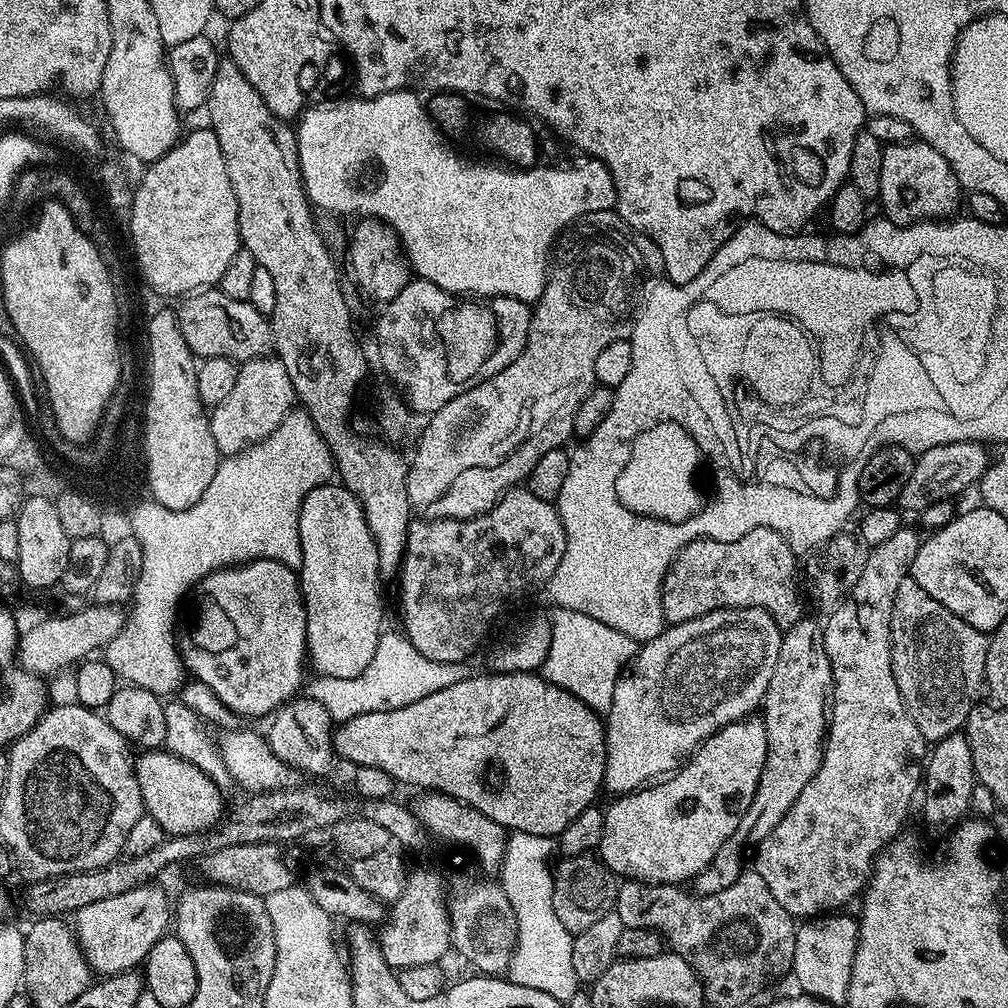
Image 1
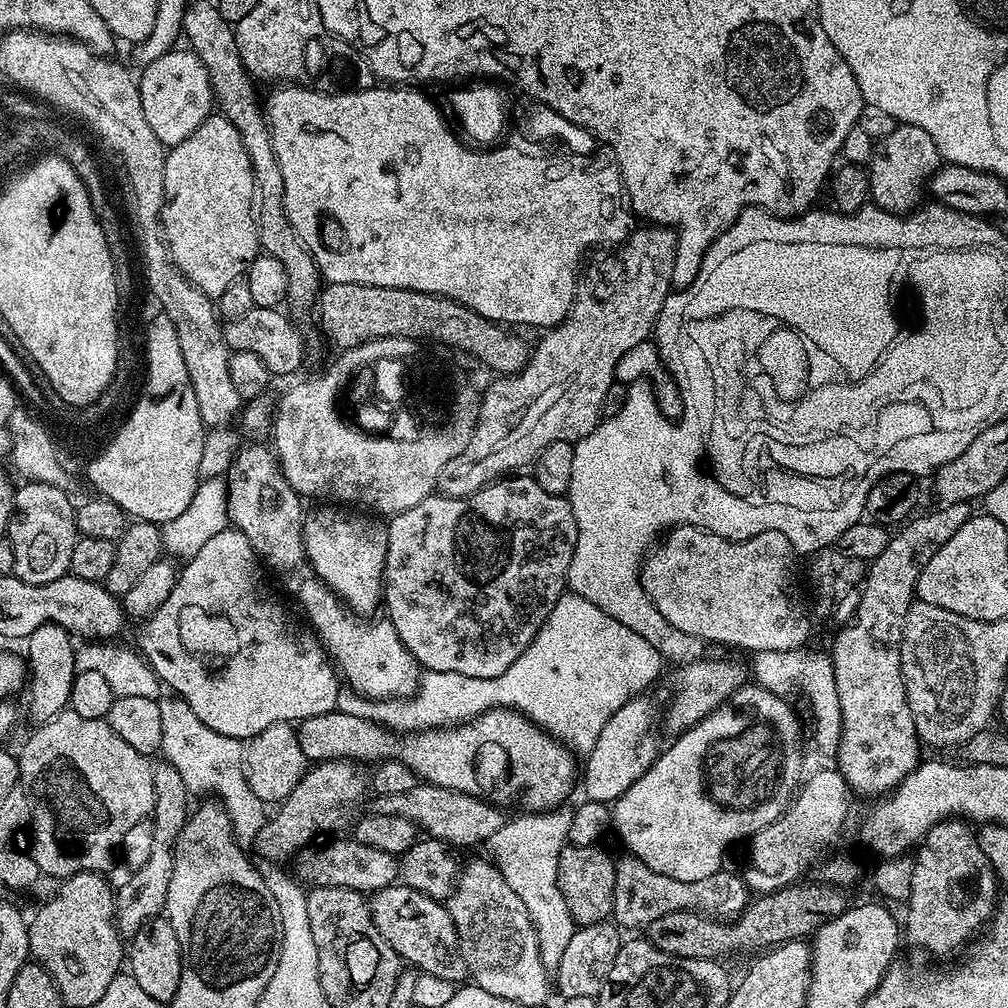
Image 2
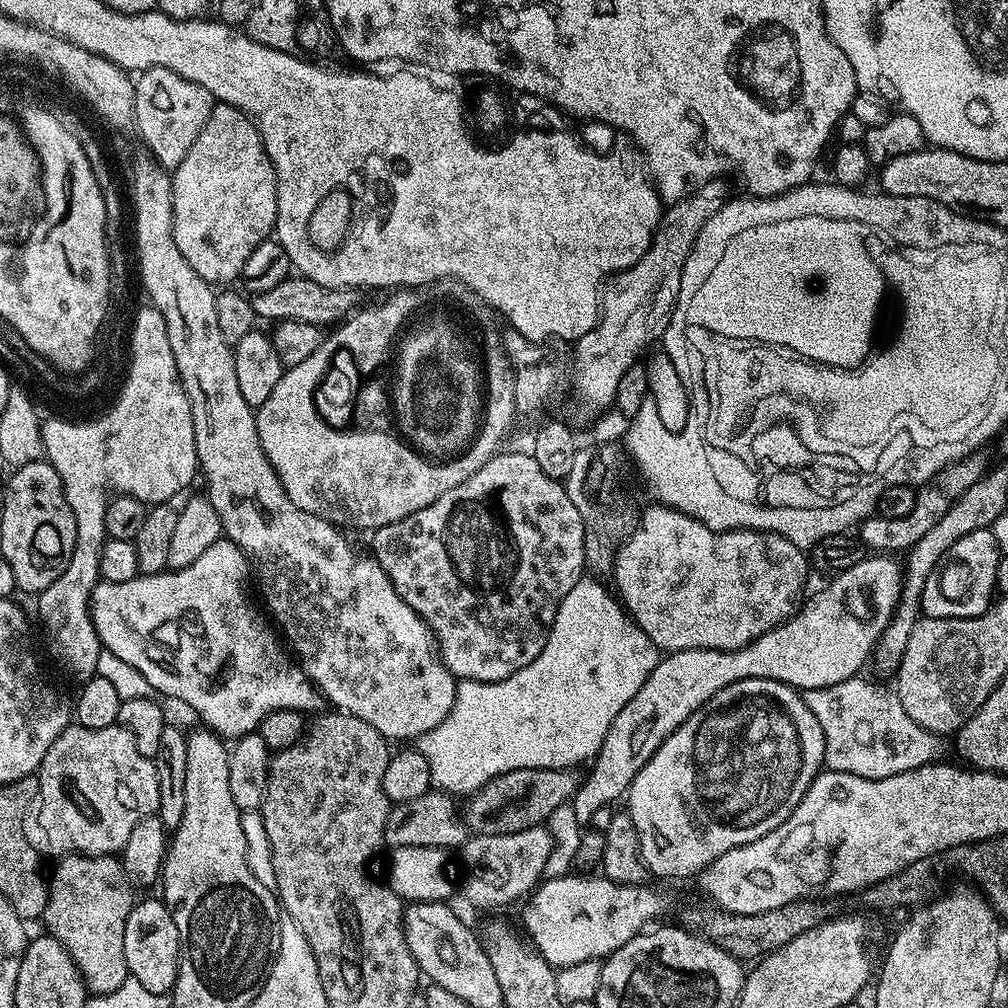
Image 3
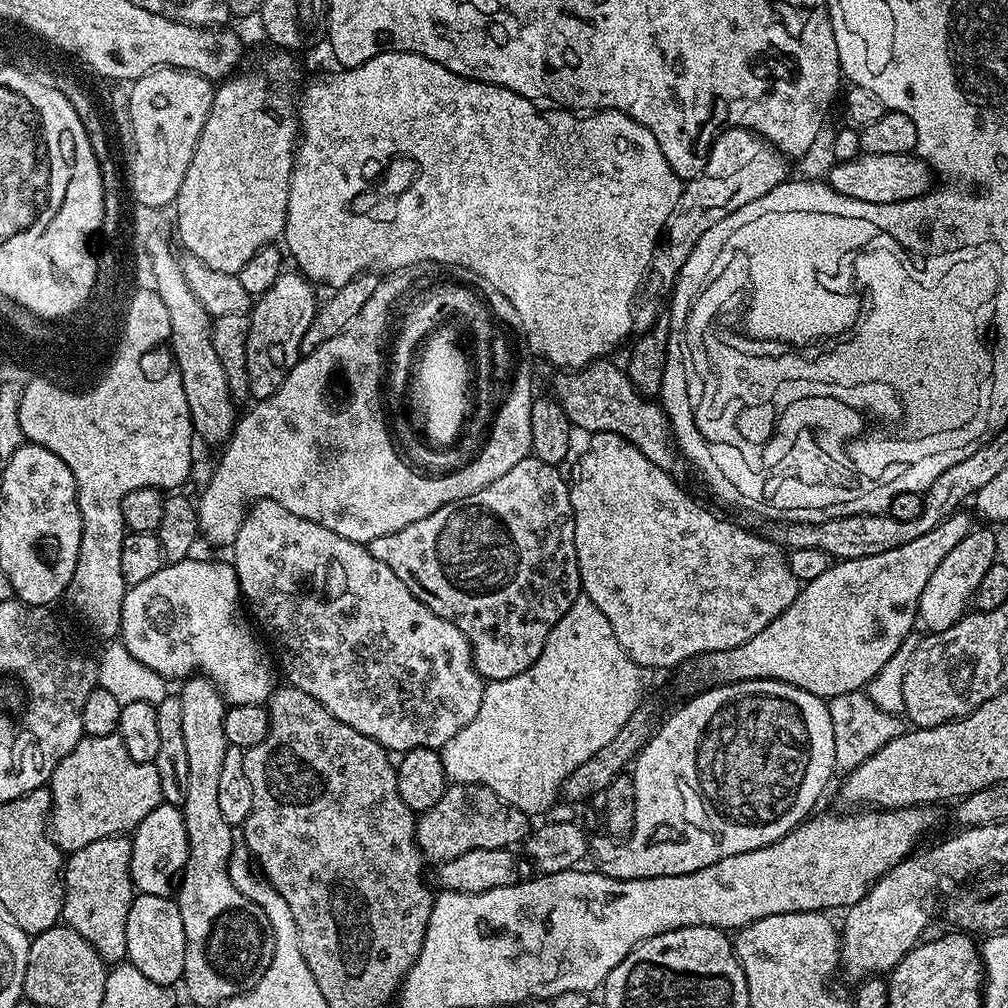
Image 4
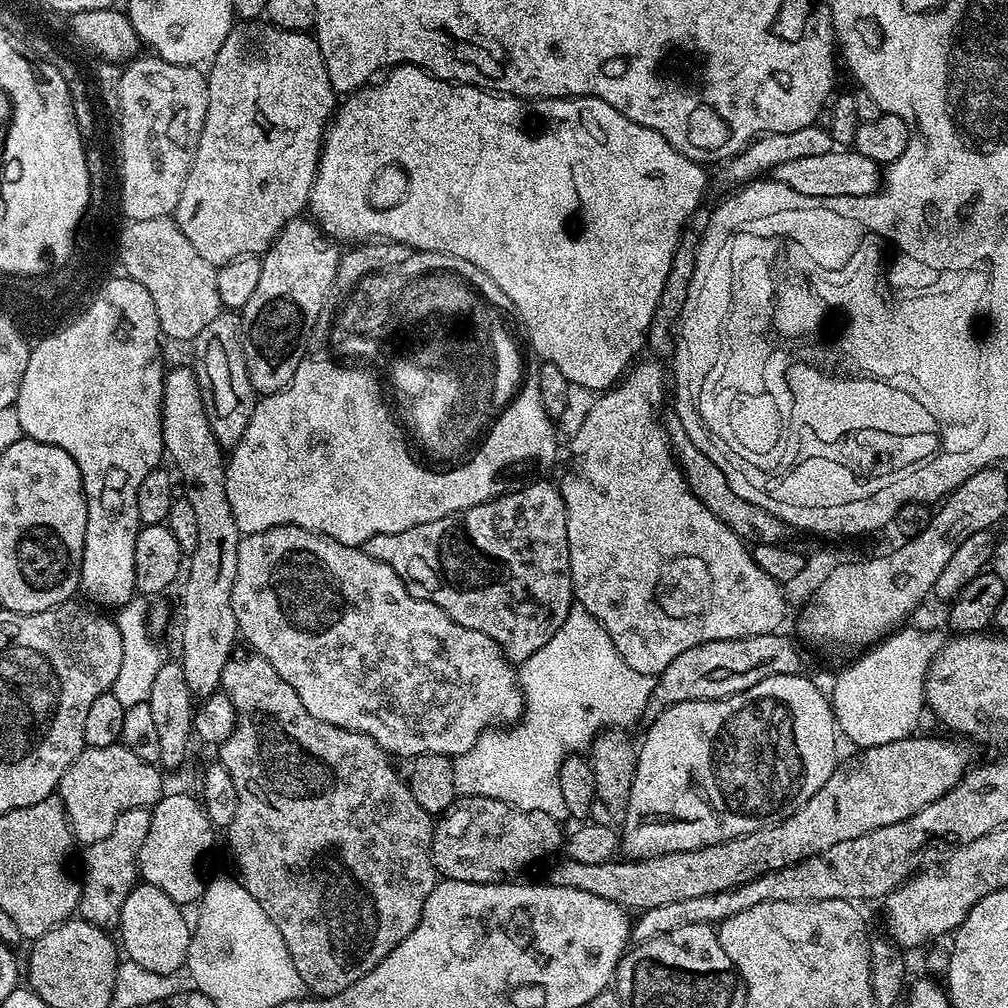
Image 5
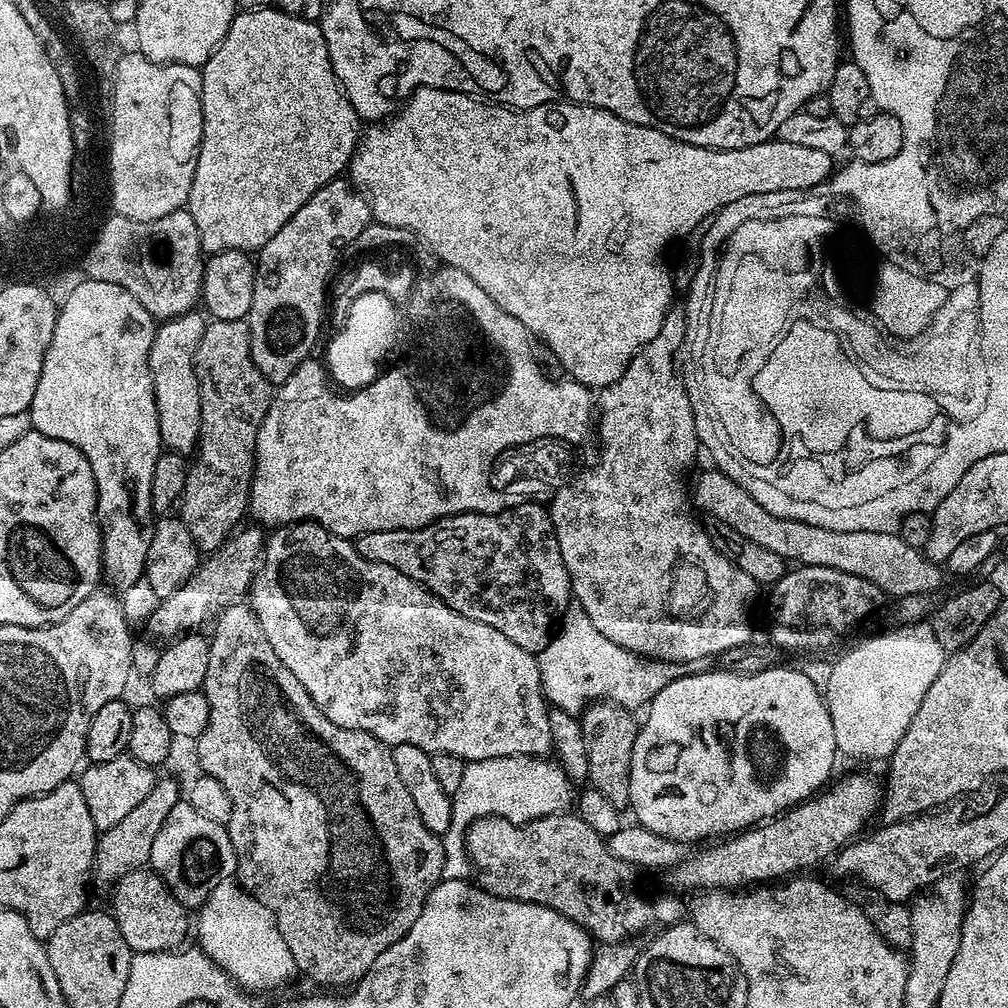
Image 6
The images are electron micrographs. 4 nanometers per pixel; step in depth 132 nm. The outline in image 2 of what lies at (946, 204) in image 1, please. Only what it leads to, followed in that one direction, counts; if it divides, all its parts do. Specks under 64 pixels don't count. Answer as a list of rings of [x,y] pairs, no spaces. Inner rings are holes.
[[[897,124],[892,133],[886,134],[886,138],[875,141],[872,158],[866,165],[871,203],[897,214],[913,211],[921,203],[920,195],[926,192],[926,183],[941,164],[942,150],[934,146],[934,138],[930,138],[926,130]]]

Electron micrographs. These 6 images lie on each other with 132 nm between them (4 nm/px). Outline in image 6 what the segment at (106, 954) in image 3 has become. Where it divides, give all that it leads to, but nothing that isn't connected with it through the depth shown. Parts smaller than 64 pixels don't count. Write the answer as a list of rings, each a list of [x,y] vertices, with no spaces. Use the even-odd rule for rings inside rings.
[[[157,779],[154,790],[150,790],[150,794],[146,794],[146,799],[132,813],[126,814],[126,818],[122,818],[118,826],[103,829],[96,838],[96,857],[92,863],[95,883],[97,885],[100,883],[105,890],[108,890],[119,880],[126,878],[130,870],[145,867],[150,858],[150,850],[154,847],[154,838],[158,830],[162,830],[162,822],[169,816],[170,810],[174,810],[174,806],[181,803],[181,800],[182,784],[180,788],[176,780]]]

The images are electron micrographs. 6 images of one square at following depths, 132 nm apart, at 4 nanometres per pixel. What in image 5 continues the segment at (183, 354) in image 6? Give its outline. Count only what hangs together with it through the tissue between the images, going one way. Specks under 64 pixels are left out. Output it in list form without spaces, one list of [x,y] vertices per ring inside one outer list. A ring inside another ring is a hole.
[[[169,367],[167,371],[165,371],[164,389],[162,390],[162,438],[164,439],[164,450],[167,459],[182,472],[182,482],[184,483],[183,499],[187,500],[190,506],[194,506],[194,518],[198,521],[198,546],[194,546],[194,550],[190,553],[190,559],[186,564],[186,575],[182,580],[184,593],[180,596],[180,656],[178,656],[178,663],[180,663],[182,670],[186,674],[186,684],[190,686],[193,697],[203,698],[205,696],[211,696],[213,692],[220,688],[222,670],[226,666],[226,662],[231,660],[234,655],[234,649],[232,649],[232,647],[235,646],[236,640],[238,644],[238,629],[236,619],[234,618],[232,591],[234,590],[234,578],[238,574],[238,546],[242,539],[242,533],[238,530],[238,522],[234,522],[234,513],[230,511],[230,501],[226,498],[226,470],[224,469],[226,452],[222,445],[214,438],[214,430],[210,430],[210,418],[206,418],[206,406],[202,398],[202,390],[200,389],[199,382],[196,380],[195,371],[193,371],[191,367]]]

